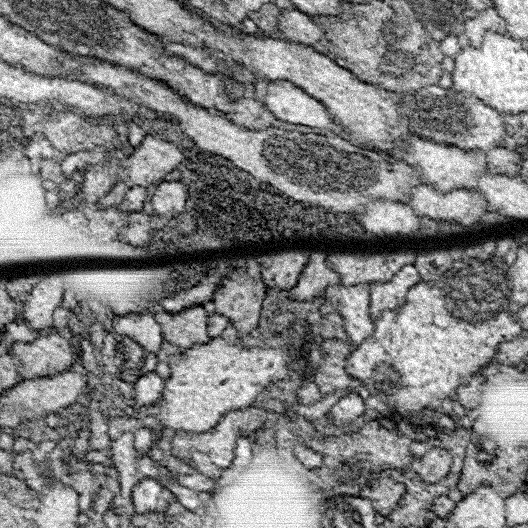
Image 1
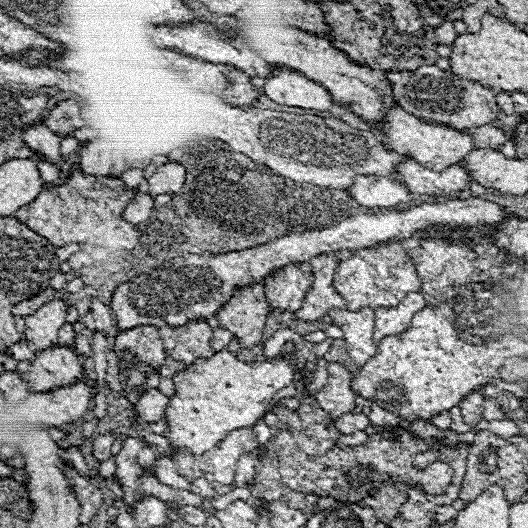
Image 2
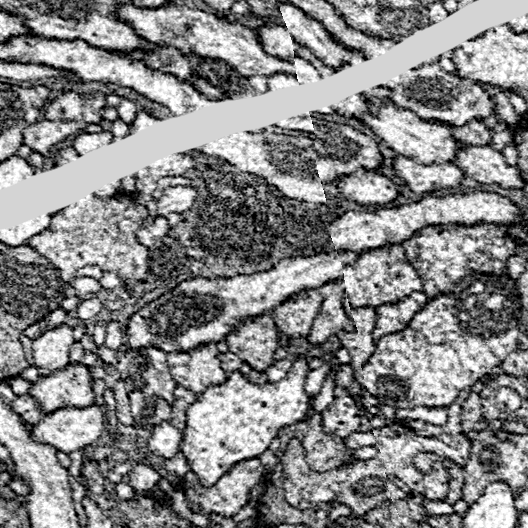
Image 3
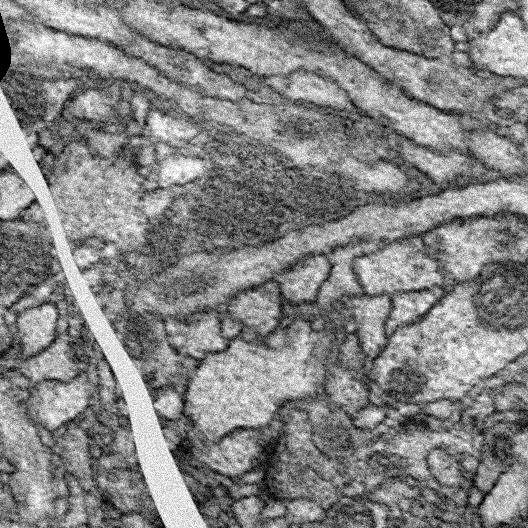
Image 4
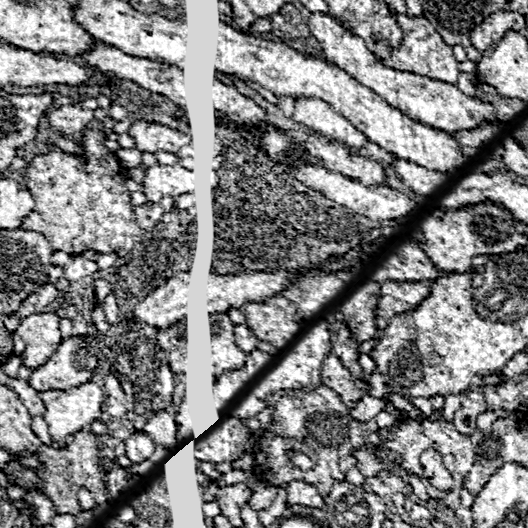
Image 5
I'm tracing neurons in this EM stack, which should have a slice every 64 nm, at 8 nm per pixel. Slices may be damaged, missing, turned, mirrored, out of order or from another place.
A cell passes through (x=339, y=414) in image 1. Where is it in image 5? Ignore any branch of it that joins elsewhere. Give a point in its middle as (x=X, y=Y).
(x=367, y=408)

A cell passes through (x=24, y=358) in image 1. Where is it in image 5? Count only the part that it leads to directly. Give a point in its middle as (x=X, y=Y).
(x=76, y=361)

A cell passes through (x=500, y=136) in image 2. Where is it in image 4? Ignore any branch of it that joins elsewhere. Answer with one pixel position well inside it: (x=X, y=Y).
(x=470, y=120)

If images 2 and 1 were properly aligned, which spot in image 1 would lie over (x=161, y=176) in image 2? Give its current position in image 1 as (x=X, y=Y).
(x=164, y=194)

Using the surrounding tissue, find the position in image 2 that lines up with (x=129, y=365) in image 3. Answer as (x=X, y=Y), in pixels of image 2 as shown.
(x=121, y=338)

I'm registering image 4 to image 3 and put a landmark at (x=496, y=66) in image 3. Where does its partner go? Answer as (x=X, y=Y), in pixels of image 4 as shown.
(x=508, y=58)

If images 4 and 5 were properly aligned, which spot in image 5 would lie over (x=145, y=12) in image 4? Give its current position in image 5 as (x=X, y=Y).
(x=120, y=25)

